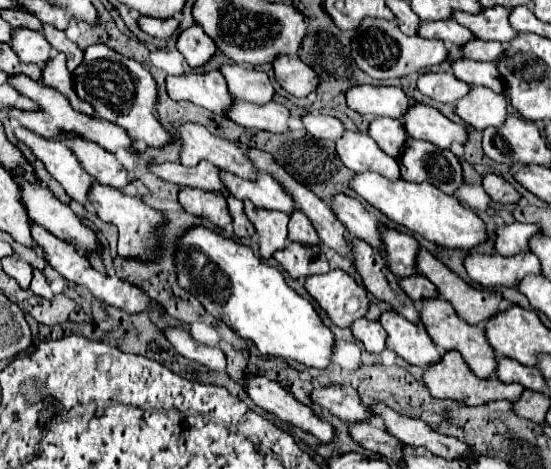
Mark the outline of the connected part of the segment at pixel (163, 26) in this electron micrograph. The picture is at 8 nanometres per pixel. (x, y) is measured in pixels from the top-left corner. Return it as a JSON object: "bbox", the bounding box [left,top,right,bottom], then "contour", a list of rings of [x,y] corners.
{"bbox":[139,16,179,40],"contour":[[[141,16],[139,18],[139,26],[143,32],[155,36],[155,38],[161,38],[161,40],[167,40],[171,38],[177,28],[179,28],[179,22],[177,18],[167,18],[167,20],[159,20],[159,18],[147,18],[147,16]]]}

